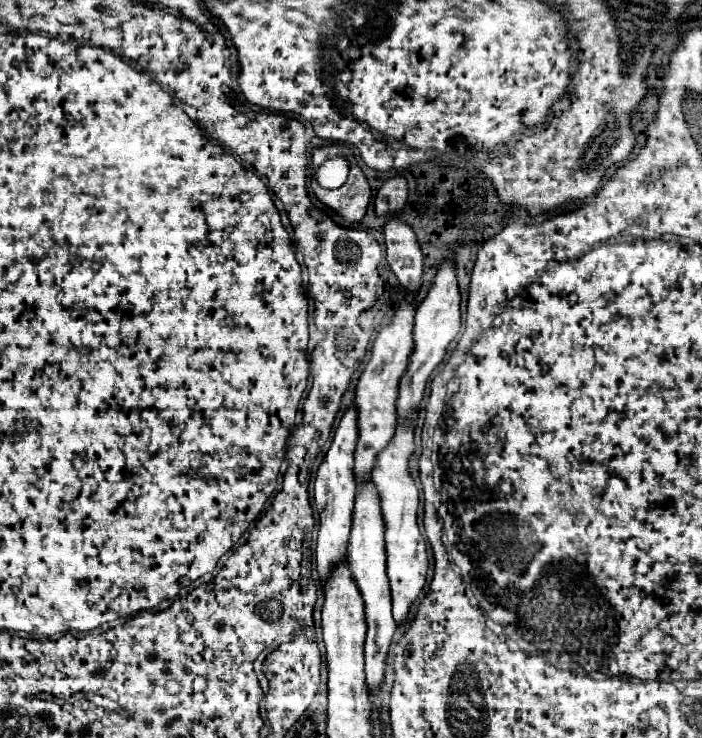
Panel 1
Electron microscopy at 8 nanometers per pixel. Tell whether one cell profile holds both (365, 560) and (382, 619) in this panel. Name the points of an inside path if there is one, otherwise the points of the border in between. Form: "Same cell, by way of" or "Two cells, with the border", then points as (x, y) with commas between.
Same cell, by way of (374, 590)

